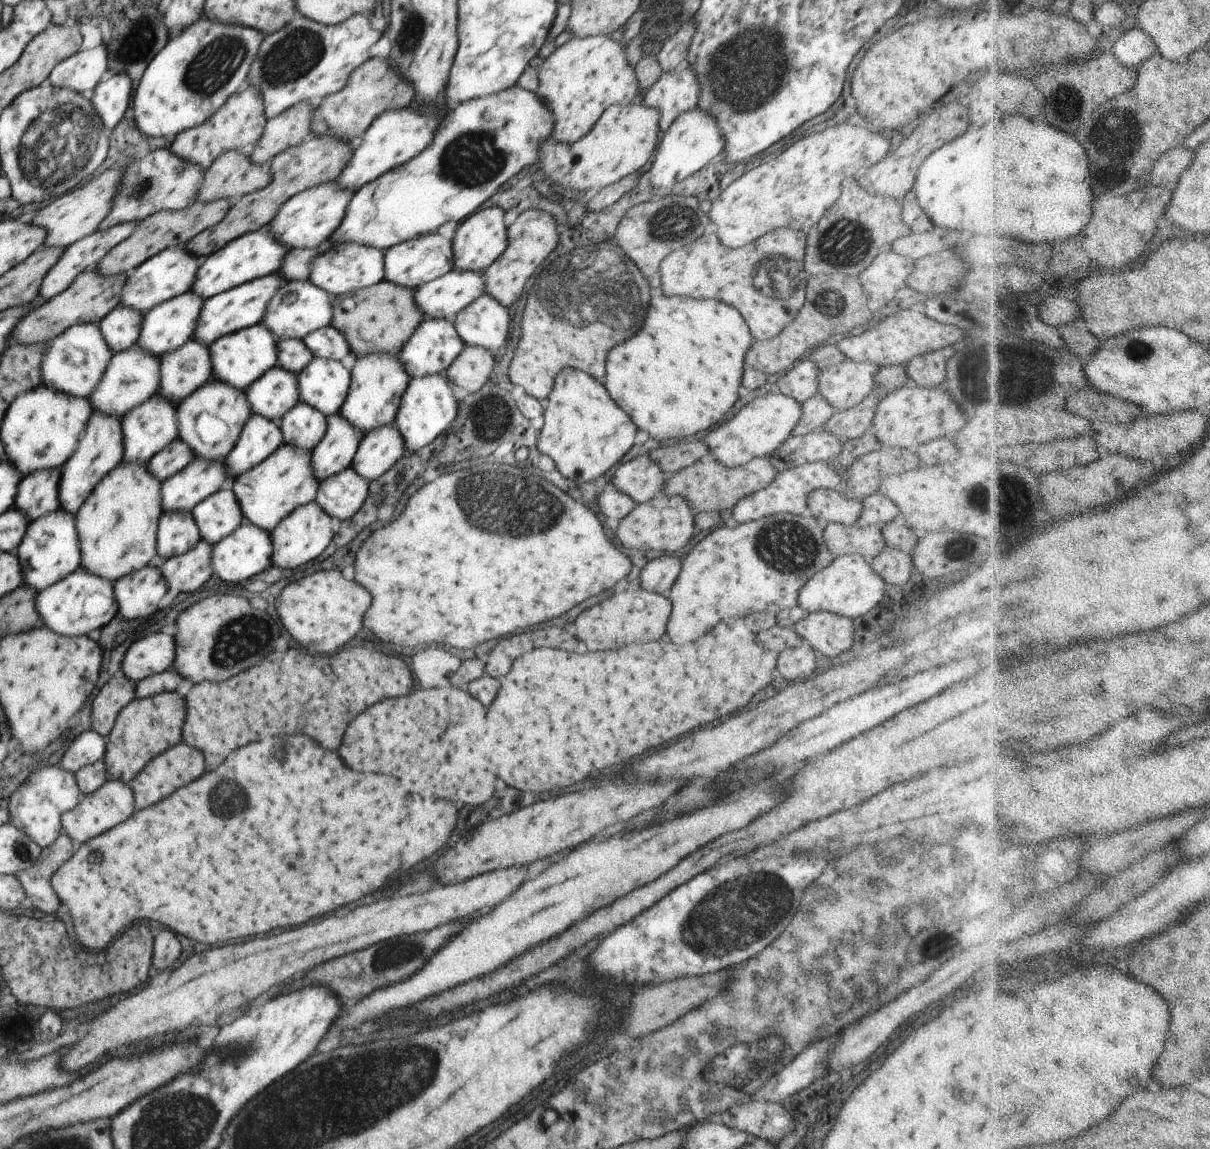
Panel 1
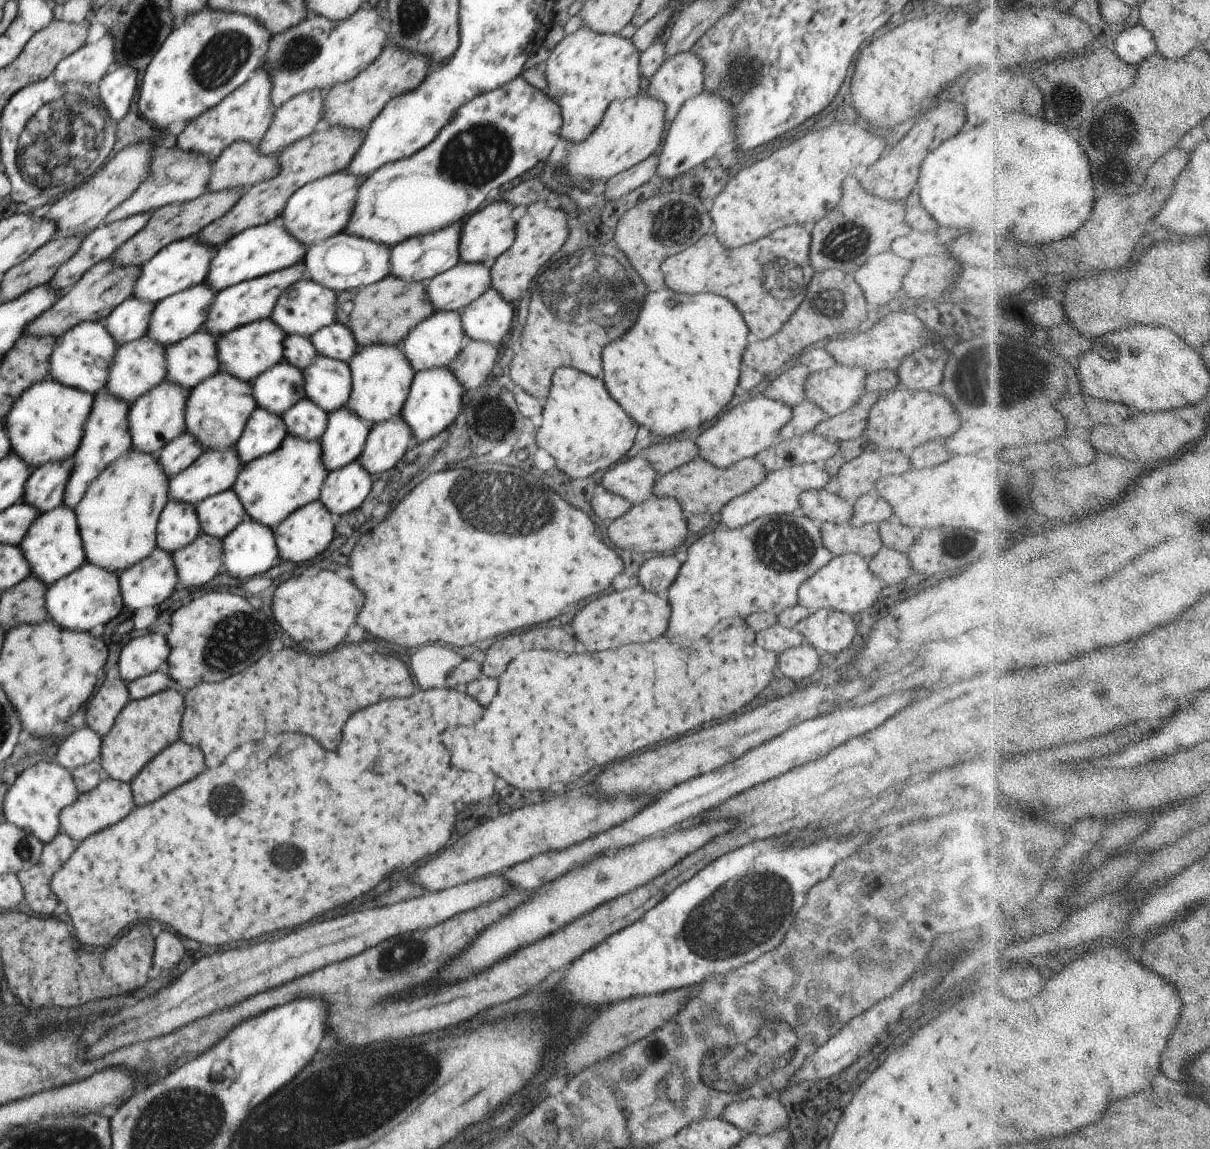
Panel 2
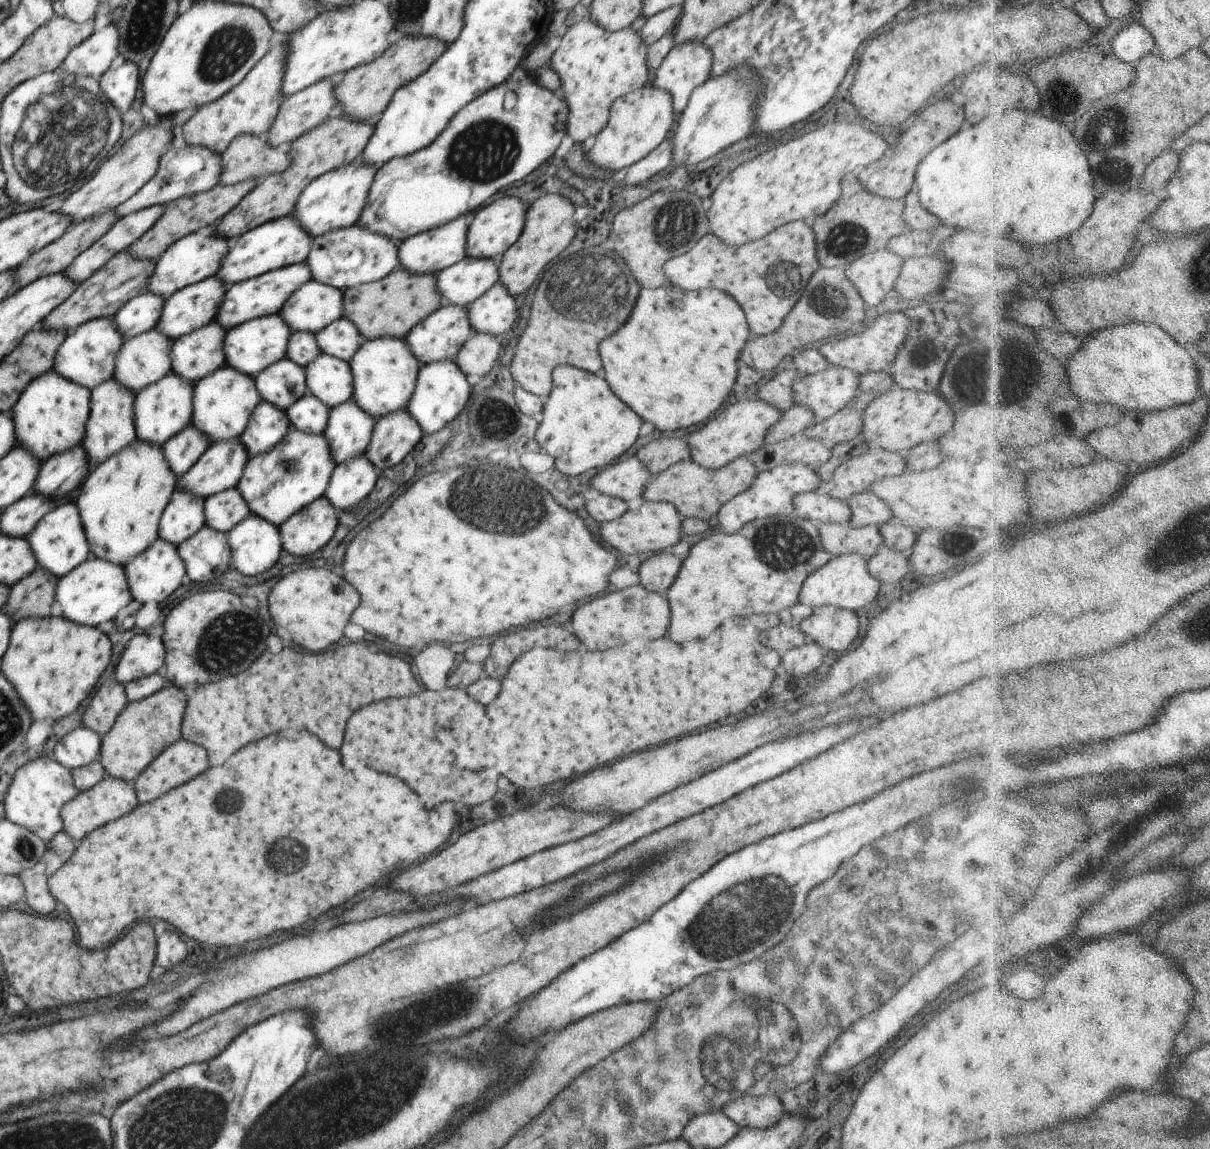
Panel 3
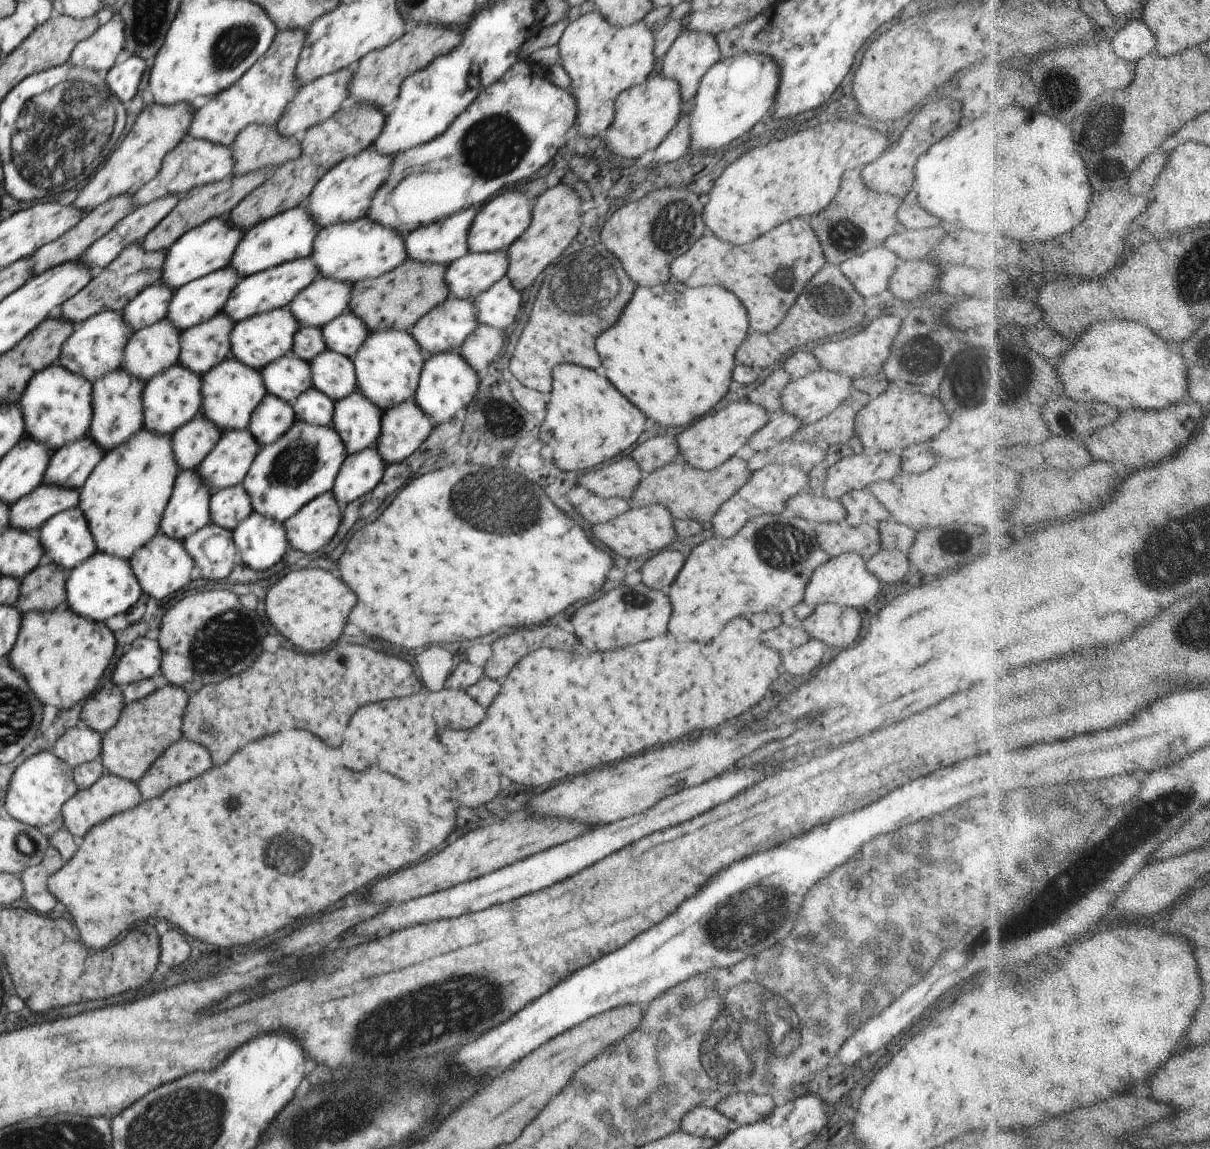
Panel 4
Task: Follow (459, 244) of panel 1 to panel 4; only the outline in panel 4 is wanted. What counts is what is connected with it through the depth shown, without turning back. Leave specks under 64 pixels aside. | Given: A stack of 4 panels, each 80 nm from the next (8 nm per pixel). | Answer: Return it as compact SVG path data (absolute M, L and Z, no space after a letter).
M504 192L488 201L479 208L478 214L472 222L472 227L467 235L469 252L480 254L488 252L500 252L506 246L510 247L530 226L532 220L532 208L534 200L526 198L522 192Z

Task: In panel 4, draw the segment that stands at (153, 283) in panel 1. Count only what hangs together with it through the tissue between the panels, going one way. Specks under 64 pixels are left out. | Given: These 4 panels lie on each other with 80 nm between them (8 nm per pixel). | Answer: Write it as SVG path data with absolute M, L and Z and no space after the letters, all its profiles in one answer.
M226 217L215 218L186 232L171 248L166 250L166 260L162 264L160 282L173 291L184 287L186 284L207 276L216 270L226 268L236 246L244 237L246 231L232 226Z

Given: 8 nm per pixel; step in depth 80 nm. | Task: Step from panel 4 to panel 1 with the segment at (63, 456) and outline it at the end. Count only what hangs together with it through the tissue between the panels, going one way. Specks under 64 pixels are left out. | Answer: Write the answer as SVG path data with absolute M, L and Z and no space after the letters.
M61 468L40 470L40 472L34 472L34 474L23 477L20 484L18 484L15 506L17 509L25 512L25 515L29 518L29 522L61 508L58 494L60 470Z

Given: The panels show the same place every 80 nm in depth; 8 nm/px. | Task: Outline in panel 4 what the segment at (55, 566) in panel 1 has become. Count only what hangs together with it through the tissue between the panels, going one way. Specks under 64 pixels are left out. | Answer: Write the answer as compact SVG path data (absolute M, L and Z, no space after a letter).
M79 506L55 514L37 531L45 552L45 561L52 561L67 572L70 572L76 565L84 562L97 551L87 518Z

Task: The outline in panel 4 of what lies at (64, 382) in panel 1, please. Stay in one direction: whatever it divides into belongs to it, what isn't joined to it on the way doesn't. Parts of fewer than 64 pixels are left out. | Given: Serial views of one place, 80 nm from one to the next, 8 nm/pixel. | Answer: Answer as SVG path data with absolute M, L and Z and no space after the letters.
M104 311L96 314L84 322L73 324L72 335L62 344L58 364L64 366L68 372L82 376L88 382L94 382L108 372L119 369L128 343L130 326L124 322L121 311Z

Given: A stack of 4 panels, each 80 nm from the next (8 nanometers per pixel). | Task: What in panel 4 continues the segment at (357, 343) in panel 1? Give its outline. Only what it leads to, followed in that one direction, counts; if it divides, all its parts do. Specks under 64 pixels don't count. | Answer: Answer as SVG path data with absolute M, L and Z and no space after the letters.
M406 260L394 270L386 272L372 280L354 283L347 311L358 316L370 333L410 330L436 306L443 304L448 294L448 286L444 282L447 266L442 264L420 264L414 260Z

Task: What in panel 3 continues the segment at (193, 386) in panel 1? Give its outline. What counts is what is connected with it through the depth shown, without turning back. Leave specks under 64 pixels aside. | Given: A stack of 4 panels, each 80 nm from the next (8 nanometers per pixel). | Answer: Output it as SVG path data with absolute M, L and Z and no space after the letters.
M211 321L206 326L186 334L172 344L171 372L195 384L225 365L224 338L226 331L218 322Z

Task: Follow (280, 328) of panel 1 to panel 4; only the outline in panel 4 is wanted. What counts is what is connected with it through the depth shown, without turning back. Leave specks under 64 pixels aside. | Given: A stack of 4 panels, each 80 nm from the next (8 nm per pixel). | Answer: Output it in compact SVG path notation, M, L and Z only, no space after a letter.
M319 277L296 294L289 308L300 327L314 326L323 329L347 312L352 291L351 284L332 278Z

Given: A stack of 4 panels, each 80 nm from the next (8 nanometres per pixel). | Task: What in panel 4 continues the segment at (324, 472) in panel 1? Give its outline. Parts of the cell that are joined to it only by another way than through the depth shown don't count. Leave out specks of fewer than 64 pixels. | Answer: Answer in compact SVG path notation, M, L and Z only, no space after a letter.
M358 390L335 402L331 425L344 442L346 456L375 445L380 436L383 414Z

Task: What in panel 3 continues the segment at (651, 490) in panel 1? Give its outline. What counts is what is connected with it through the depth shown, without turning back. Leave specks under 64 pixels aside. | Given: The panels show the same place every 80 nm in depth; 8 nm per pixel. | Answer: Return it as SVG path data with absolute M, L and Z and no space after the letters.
M634 456L605 466L589 480L589 486L602 495L627 503L642 497L643 488L651 476L646 466Z

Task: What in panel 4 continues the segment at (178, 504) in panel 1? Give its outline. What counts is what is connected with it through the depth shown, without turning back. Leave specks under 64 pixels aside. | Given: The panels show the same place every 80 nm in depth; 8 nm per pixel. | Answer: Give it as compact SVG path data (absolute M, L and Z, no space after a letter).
M246 430L225 432L210 454L194 468L211 493L243 483L260 447Z

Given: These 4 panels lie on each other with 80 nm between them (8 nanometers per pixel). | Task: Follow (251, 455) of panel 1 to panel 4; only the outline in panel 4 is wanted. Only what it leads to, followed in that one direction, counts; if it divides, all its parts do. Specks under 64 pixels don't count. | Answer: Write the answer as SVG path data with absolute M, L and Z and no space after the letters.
M266 394L252 412L248 432L256 438L261 448L276 442L280 436L284 436L294 422L292 404Z

